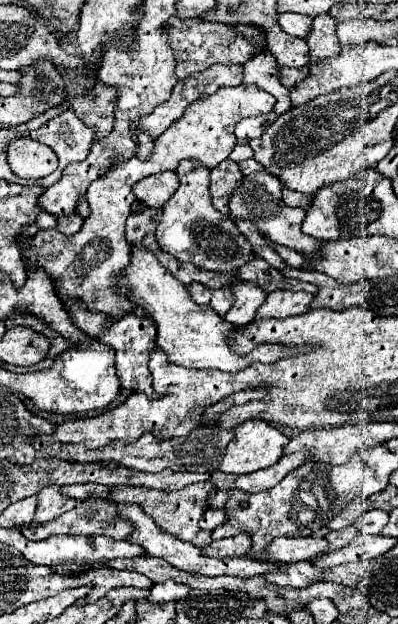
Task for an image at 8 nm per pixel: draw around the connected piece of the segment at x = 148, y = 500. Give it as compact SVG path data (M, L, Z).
M86 483L86 485L62 487L62 493L66 497L72 497L72 499L100 497L100 499L112 499L114 503L136 503L136 505L142 507L142 511L146 515L150 515L154 519L154 523L162 531L166 531L166 533L170 533L170 535L174 535L182 541L190 541L192 545L198 545L200 549L204 549L206 545L212 543L212 535L210 535L210 531L200 529L198 521L206 511L206 495L208 495L210 487L212 487L212 483L192 483L192 485L184 487L182 491L166 493L166 491L156 491L156 489L148 489L148 487L108 487L108 485Z

